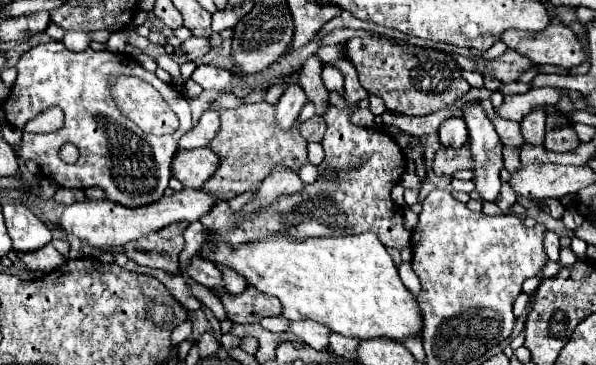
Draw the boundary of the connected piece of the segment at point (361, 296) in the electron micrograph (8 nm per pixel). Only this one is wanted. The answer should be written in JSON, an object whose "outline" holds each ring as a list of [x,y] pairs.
{"outline":[[[271,233],[267,239],[243,243],[235,249],[225,241],[215,243],[215,249],[203,245],[197,255],[235,269],[257,291],[275,295],[283,305],[281,317],[289,321],[313,319],[345,337],[387,337],[395,341],[417,335],[423,327],[417,301],[401,283],[385,245],[373,233],[303,241],[285,233]]]}

